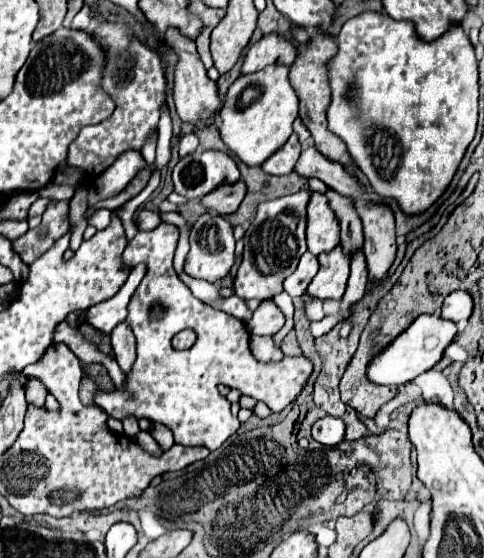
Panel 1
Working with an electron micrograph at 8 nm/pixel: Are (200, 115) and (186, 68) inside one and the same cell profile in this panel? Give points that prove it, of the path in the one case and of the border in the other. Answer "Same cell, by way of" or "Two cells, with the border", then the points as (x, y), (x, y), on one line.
Same cell, by way of (194, 101)

